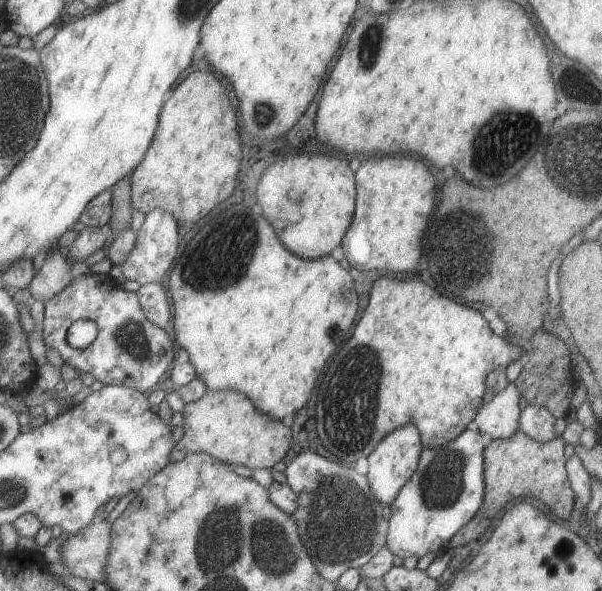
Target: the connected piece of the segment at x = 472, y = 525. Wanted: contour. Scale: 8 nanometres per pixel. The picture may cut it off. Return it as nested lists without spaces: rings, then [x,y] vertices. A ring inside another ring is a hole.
[[[518,430],[508,439],[492,438],[483,449],[483,482],[484,493],[482,505],[474,513],[474,517],[463,525],[448,542],[453,549],[467,544],[472,539],[480,537],[490,523],[490,519],[516,497],[530,496],[540,500],[548,509],[562,521],[570,518],[575,495],[570,487],[562,450],[565,443],[561,436],[554,437],[546,443],[538,443]]]

